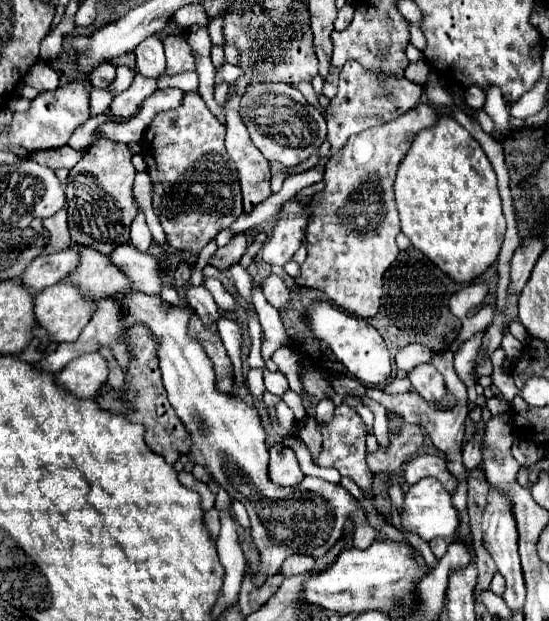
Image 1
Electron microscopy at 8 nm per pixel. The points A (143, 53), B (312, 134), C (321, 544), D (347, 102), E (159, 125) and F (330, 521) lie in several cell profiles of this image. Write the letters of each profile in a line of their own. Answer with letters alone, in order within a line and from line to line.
A
B
C F
D
E

